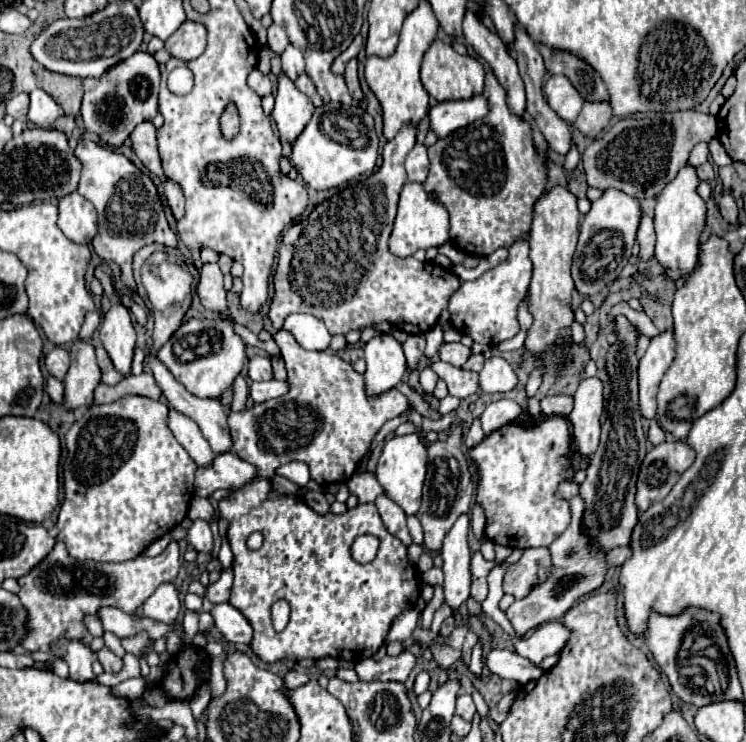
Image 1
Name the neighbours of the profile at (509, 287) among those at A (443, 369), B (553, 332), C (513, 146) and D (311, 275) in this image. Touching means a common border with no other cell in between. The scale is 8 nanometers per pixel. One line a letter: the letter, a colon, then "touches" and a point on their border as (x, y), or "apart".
A: apart
B: touches (531, 265)
C: touches (517, 238)
D: touches (453, 294)

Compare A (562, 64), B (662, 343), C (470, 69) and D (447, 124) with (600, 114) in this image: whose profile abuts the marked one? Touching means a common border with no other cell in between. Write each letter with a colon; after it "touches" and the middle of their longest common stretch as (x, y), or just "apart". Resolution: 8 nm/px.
A: touches (597, 101)
B: apart
C: apart
D: apart

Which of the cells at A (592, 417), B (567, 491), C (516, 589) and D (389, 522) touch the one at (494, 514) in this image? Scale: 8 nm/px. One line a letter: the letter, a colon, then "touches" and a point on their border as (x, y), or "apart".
A: touches (570, 433)
B: touches (555, 491)
C: touches (535, 546)
D: apart

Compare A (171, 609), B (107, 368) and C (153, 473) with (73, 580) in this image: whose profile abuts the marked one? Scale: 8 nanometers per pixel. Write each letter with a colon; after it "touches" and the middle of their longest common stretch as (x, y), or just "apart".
A: touches (153, 593)
B: apart
C: touches (91, 559)

